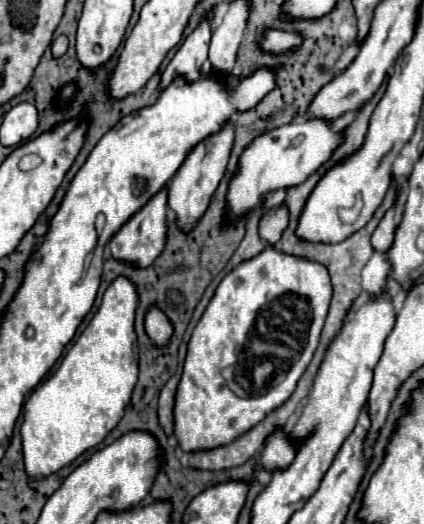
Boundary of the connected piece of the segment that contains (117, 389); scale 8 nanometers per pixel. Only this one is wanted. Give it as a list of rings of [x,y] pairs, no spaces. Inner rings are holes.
[[[118,276],[104,292],[98,312],[72,344],[72,348],[66,352],[58,370],[50,378],[46,378],[26,400],[20,436],[28,478],[46,478],[68,466],[86,450],[96,448],[120,422],[124,408],[130,402],[132,390],[138,382],[138,338],[134,330],[136,308],[138,290],[134,290],[134,282],[130,282],[130,278],[126,276]]]

